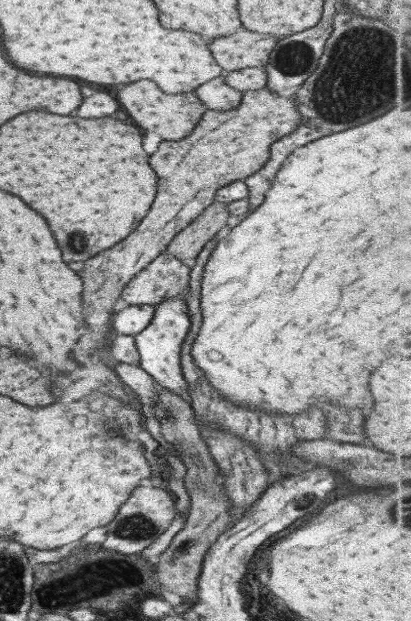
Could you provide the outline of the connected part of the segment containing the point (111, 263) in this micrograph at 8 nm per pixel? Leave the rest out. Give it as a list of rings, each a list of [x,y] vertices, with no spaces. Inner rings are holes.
[[[266,89],[247,90],[237,109],[205,111],[191,131],[179,141],[161,141],[159,149],[149,157],[149,165],[157,175],[157,195],[141,219],[137,229],[121,243],[99,251],[85,261],[83,273],[83,317],[87,333],[79,339],[73,359],[83,361],[103,341],[107,323],[112,319],[112,303],[120,297],[120,289],[147,263],[163,253],[167,244],[189,222],[204,211],[213,201],[215,191],[237,179],[249,177],[267,161],[269,146],[275,140],[291,133],[299,123],[293,97],[280,97]],[[223,159],[229,159],[223,161]],[[189,201],[189,203],[187,203]]]

